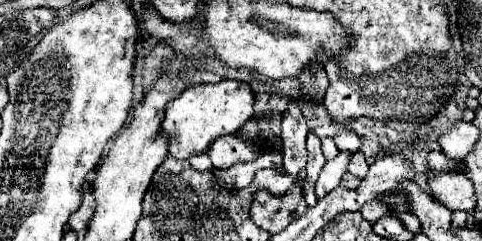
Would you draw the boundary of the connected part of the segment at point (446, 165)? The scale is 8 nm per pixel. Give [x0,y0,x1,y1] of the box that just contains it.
[428,151,466,173]

